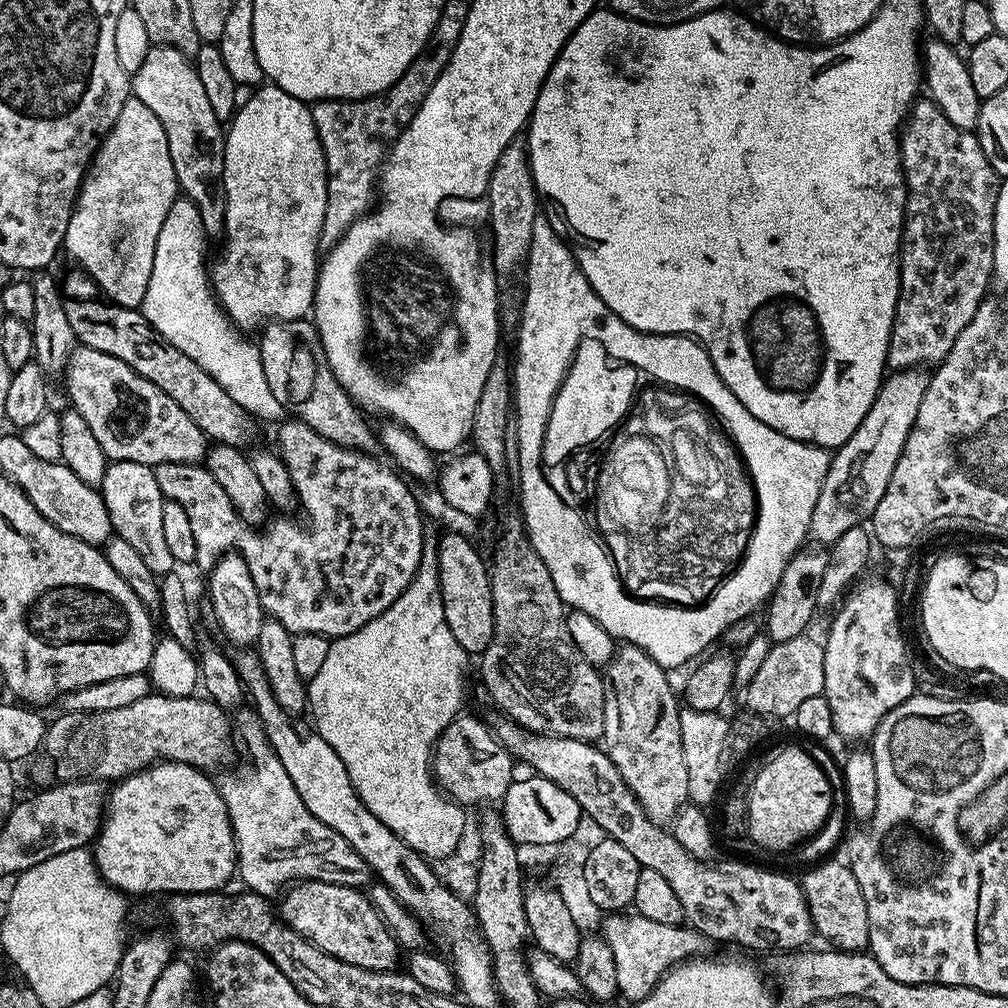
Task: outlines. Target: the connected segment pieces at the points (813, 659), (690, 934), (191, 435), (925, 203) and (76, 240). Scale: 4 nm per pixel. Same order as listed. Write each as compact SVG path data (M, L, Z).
M805 634L798 638L790 638L790 642L773 644L770 654L766 654L766 662L762 662L758 674L754 674L748 687L743 689L742 696L747 711L757 712L763 716L777 718L795 717L798 706L806 702L806 698L821 695L824 690L824 646L818 639L811 640Z
M612 914L605 920L608 921L604 924L602 935L614 954L614 966L618 966L619 995L625 996L629 1002L646 998L669 970L675 968L677 964L683 964L689 958L699 957L703 953L700 951L703 950L704 944L706 945L706 937L691 926L650 922L650 918L639 914Z
M77 346L72 349L72 356L68 360L67 380L71 407L82 414L82 418L86 418L86 426L90 426L94 438L98 438L98 446L102 446L109 461L129 460L155 466L166 462L199 464L207 457L210 441L194 422L194 418L190 418L190 414L186 414L186 410L182 410L182 406L178 406L170 394L158 390L154 382L142 378L142 374L126 366L126 362L118 362L118 358L102 354L102 350Z
M931 98L917 99L916 103L912 105L912 111L909 112L907 120L904 121L899 137L900 161L904 167L904 180L908 183L908 201L904 207L904 239L900 245L900 297L888 343L887 367L892 370L928 366L924 364L929 364L929 366L939 364L941 360L946 358L946 354L950 354L950 346L954 346L958 334L962 334L962 330L966 330L970 318L974 318L978 306L986 299L986 293L989 291L989 289L987 290L988 283L991 285L994 280L992 275L992 267L994 266L994 210L1000 193L1000 180L982 150L980 137L976 135L975 131L954 126L954 122L950 122L950 118L946 118L946 114L942 114L942 110Z
M130 98L122 106L122 114L118 114L114 126L100 143L88 171L84 173L70 226L66 226L63 251L69 252L92 275L93 282L105 292L103 295L111 303L139 309L146 298L150 274L154 270L158 230L162 230L162 222L166 222L166 214L170 214L170 206L176 199L178 185L174 162L170 162L166 130L162 130L162 122L158 122L158 117L150 111L150 106Z

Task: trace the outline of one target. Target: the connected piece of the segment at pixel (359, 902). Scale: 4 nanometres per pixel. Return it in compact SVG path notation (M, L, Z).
M301 880L283 893L284 901L278 904L278 915L285 924L302 934L302 938L318 946L318 950L342 962L350 962L350 966L375 972L395 969L396 959L400 954L402 956L402 948L390 934L384 919L376 912L371 899L362 893L360 888Z

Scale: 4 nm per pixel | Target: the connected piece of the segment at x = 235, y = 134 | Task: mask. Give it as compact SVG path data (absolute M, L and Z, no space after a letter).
M260 86L255 89L256 92L248 101L241 103L236 109L235 116L232 117L230 123L226 128L226 135L224 138L224 197L226 198L226 222L224 223L224 235L222 237L222 243L224 243L224 253L217 258L216 261L211 261L210 264L210 283L212 290L216 294L216 299L219 300L221 308L224 309L224 315L241 330L247 330L247 328L259 329L265 322L275 322L277 320L302 320L305 319L311 313L312 303L316 297L316 273L318 271L318 257L322 252L322 245L320 243L320 235L322 234L322 222L324 221L324 215L326 214L326 194L328 193L328 171L326 170L326 162L324 161L324 151L322 150L322 142L318 138L316 133L316 127L314 126L314 118L312 117L311 107L305 101L294 98L290 94L286 94L286 90L275 86Z

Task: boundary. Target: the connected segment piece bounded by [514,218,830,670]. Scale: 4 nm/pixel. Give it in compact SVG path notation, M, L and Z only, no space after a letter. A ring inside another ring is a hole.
M537 218L534 222L526 272L527 268L528 289L524 292L524 309L520 312L520 341L516 344L516 364L514 360L514 423L518 430L518 475L520 504L524 507L524 529L528 532L534 550L538 550L538 558L546 562L546 570L550 570L550 578L554 578L554 586L569 609L590 614L590 618L616 637L617 641L638 646L665 670L680 668L687 660L695 661L701 653L711 649L712 640L719 636L721 639L734 621L745 620L747 616L753 615L757 611L755 608L759 604L761 607L772 595L782 578L782 570L786 570L790 558L805 543L810 518L814 514L814 506L826 478L829 449L786 438L786 434L766 426L766 422L758 422L758 418L754 418L754 414L750 414L750 410L746 410L746 406L742 406L742 402L738 402L738 398L734 398L731 390L724 385L722 378L714 370L708 351L695 340L686 336L655 336L649 332L634 330L629 324L622 322L622 318L618 318L618 314L611 312L606 302L602 302L602 298L594 294L590 282L586 282L578 266L576 255L560 239L547 218ZM616 360L632 360L632 364L640 364L640 368L648 368L648 372L656 372L656 376L664 376L664 380L672 380L672 384L688 384L688 388L696 388L700 396L708 396L708 400L712 400L712 404L716 404L716 408L724 412L724 420L732 424L712 426L710 429L710 438L714 441L712 446L717 447L716 454L720 454L718 447L735 445L736 452L740 452L741 459L751 466L752 475L755 476L754 482L742 482L734 470L736 464L730 464L730 474L736 480L734 486L738 486L738 496L732 506L716 506L716 500L690 500L691 509L698 513L694 516L681 510L676 515L678 526L672 536L676 536L676 540L684 540L684 544L696 544L696 548L684 548L683 555L679 555L681 565L685 566L685 572L691 573L698 580L702 578L702 570L708 568L712 582L708 592L704 592L708 576L702 578L700 586L692 586L689 591L662 591L662 608L658 608L656 604L646 605L645 602L629 603L625 606L620 597L620 588L616 588L616 580L612 580L612 572L608 572L608 560L616 560L616 564L624 560L624 564L628 564L630 554L634 552L632 548L636 548L638 544L636 538L640 536L642 540L642 534L638 532L646 530L634 530L622 526L610 516L604 516L604 510L600 510L600 466L594 468L596 476L592 476L594 482L590 484L590 490L582 492L582 520L576 520L576 516L572 516L572 512L568 512L568 508L564 508L564 504L560 504L560 500L552 496L552 488L548 488L548 484L544 484L544 476L540 476L540 436L544 436L544 424L548 424L548 408L552 408L552 400L567 398L568 388L572 388L572 400L576 400L576 380L568 384L564 376L568 376L568 372L576 372L576 368L584 368L588 376L596 376L596 408L600 408L600 416L604 416L604 420L612 424L612 420L620 416L624 400L628 400L628 396L623 396L616 384L608 384L608 368L612 368ZM759 504L760 513L756 516L756 507ZM688 552L696 552L696 557L688 556Z

